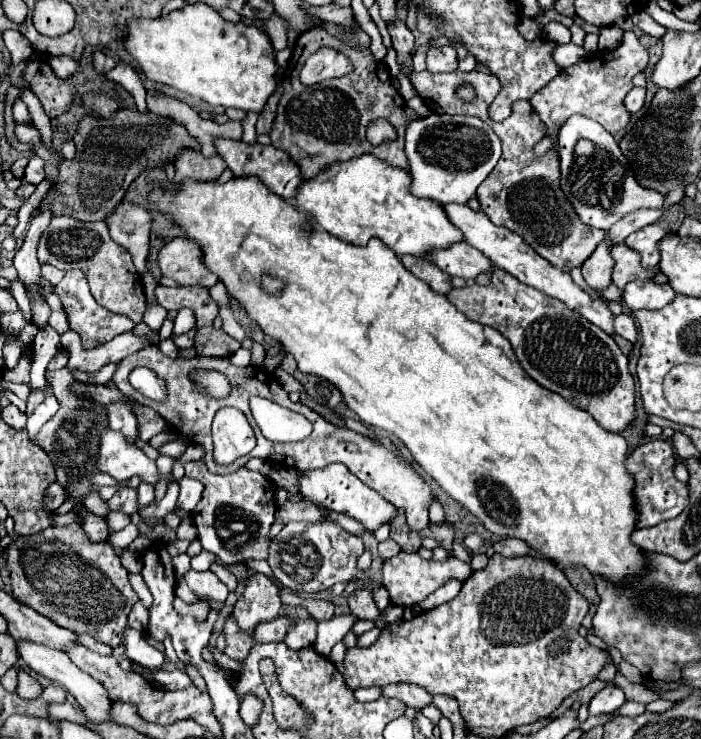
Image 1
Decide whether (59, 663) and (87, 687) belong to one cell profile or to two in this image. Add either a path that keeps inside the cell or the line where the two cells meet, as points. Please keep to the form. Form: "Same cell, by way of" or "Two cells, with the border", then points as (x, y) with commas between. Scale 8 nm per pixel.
Same cell, by way of (73, 676)

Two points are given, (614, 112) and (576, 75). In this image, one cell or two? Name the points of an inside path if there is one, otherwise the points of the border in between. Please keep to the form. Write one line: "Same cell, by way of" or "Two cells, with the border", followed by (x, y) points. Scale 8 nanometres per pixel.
Same cell, by way of (600, 107), (576, 102)

